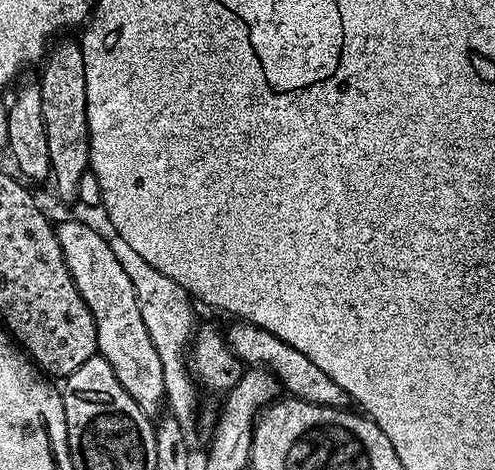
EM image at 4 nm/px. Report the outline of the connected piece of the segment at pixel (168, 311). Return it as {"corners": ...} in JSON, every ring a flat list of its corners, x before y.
{"corners":[[112,235,109,238,110,250,117,257,117,262,121,264,121,268,128,274,129,280,133,284,134,293,137,294,138,309,141,310,141,318,145,323,145,328,149,331,149,336,153,341,153,346,157,349,158,357,161,358,162,374,164,375,165,383,165,402,170,412,178,425,181,426,182,436,185,438,189,446,195,445,197,440,197,432,195,430,195,416,197,414,197,389,194,379,190,375,189,366,187,363,187,349,194,337,197,323,195,324,195,314,193,312,193,298,184,290,183,286,169,278,167,274,161,274,161,270,157,270,155,266,150,266,149,262,137,253,137,250,130,246,125,238,117,235]]}

